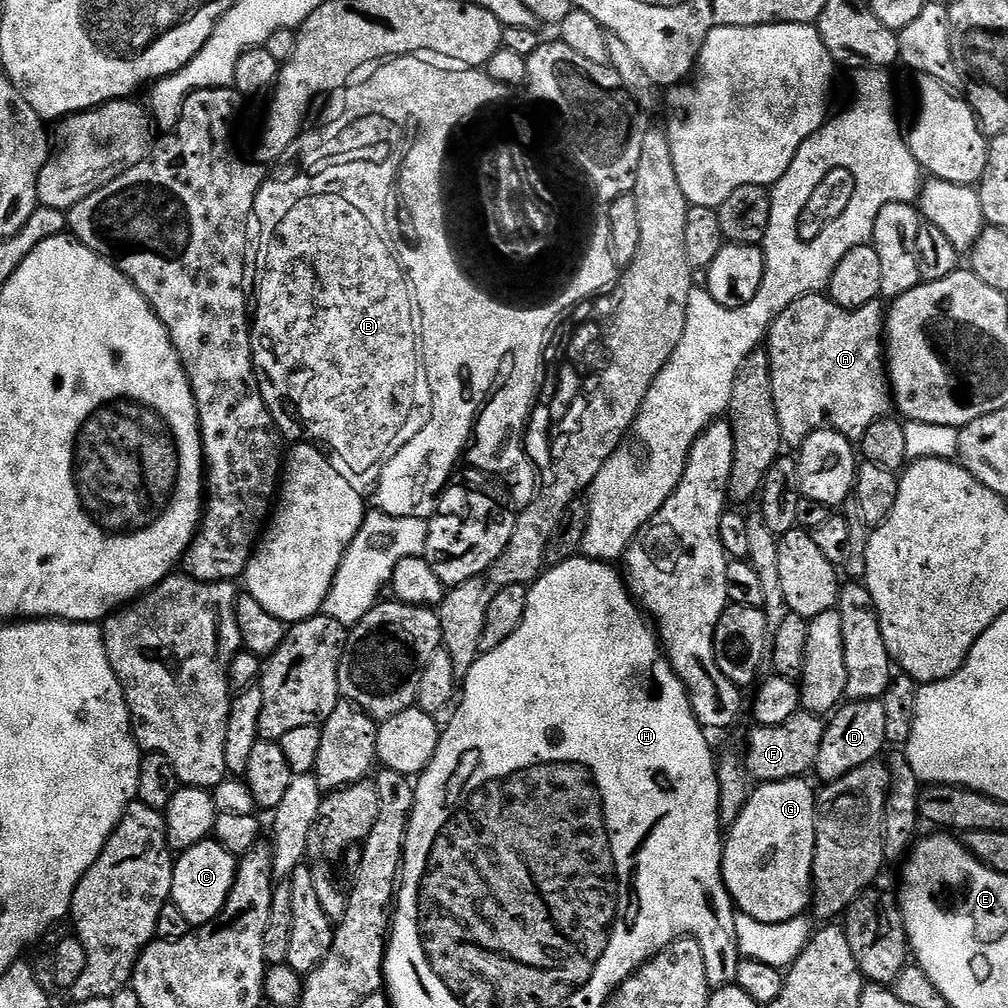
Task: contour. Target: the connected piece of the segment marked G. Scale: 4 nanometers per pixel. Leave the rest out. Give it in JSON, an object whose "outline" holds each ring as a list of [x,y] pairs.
{"outline":[[[807,779],[760,784],[724,840],[724,885],[739,911],[763,924],[804,916],[812,898],[816,798]]]}

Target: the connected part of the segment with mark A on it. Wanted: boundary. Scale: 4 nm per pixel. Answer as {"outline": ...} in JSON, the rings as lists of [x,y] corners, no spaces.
{"outline":[[[827,295],[803,296],[795,300],[768,330],[766,351],[770,358],[770,374],[774,390],[774,410],[778,414],[780,439],[785,445],[799,446],[819,428],[829,428],[846,439],[859,442],[874,422],[893,411],[894,401],[886,375],[886,312],[879,303],[858,310],[846,310]]]}

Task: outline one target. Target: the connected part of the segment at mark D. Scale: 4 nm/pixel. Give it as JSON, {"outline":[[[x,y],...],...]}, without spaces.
{"outline":[[[882,699],[841,703],[840,707],[831,713],[824,729],[822,746],[818,750],[814,765],[815,775],[820,775],[824,782],[842,778],[850,774],[850,770],[858,770],[858,766],[866,766],[866,762],[877,759],[887,744],[886,710],[882,710]]]}

